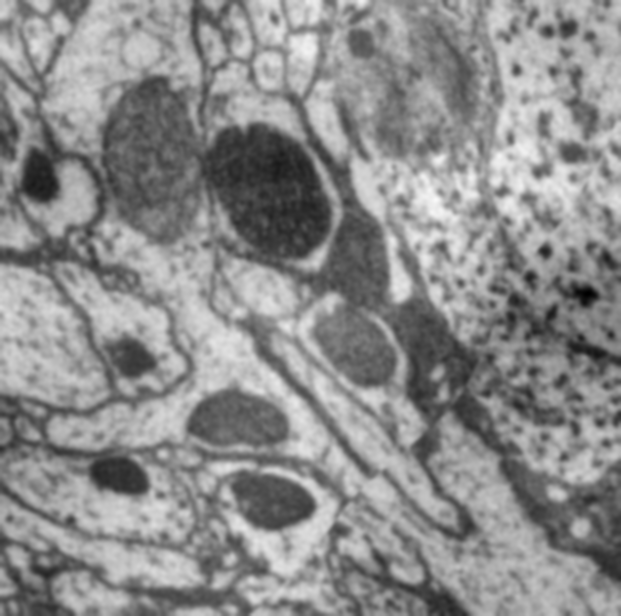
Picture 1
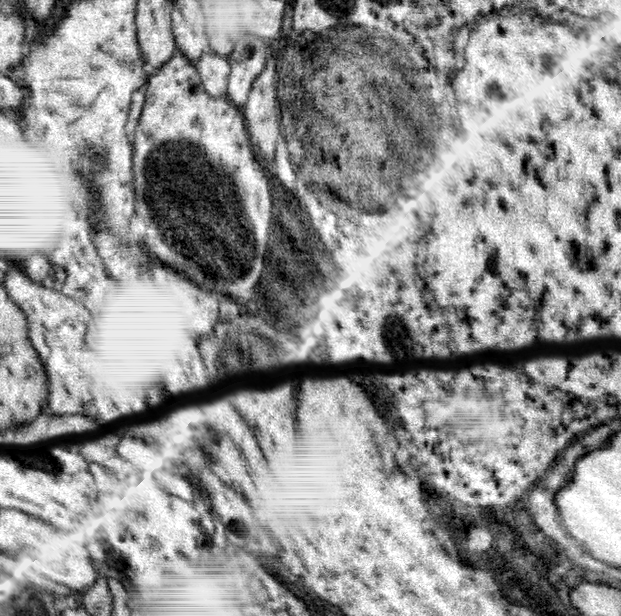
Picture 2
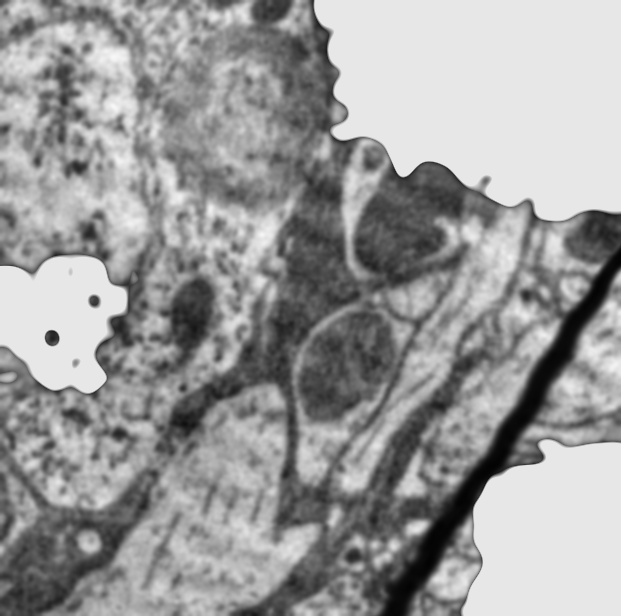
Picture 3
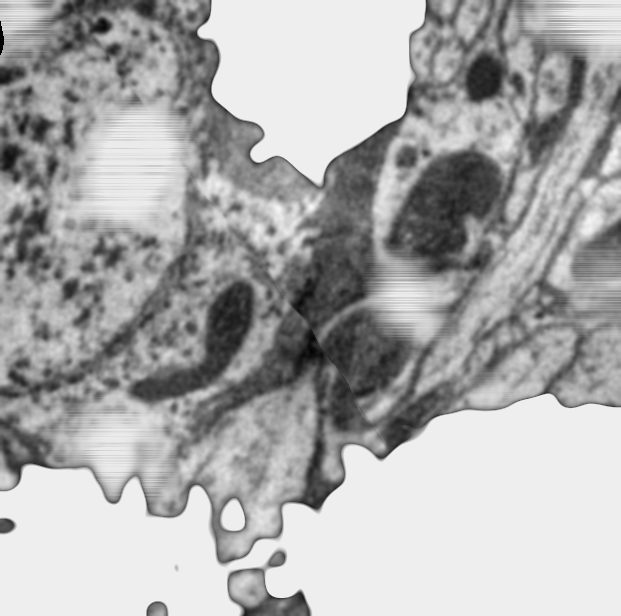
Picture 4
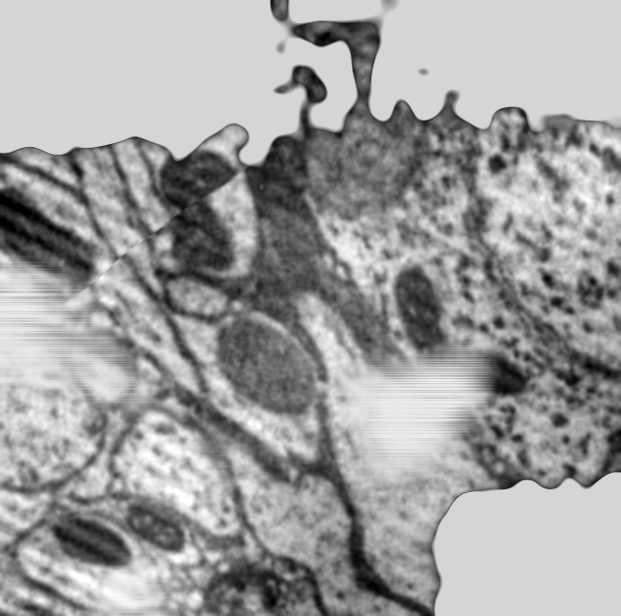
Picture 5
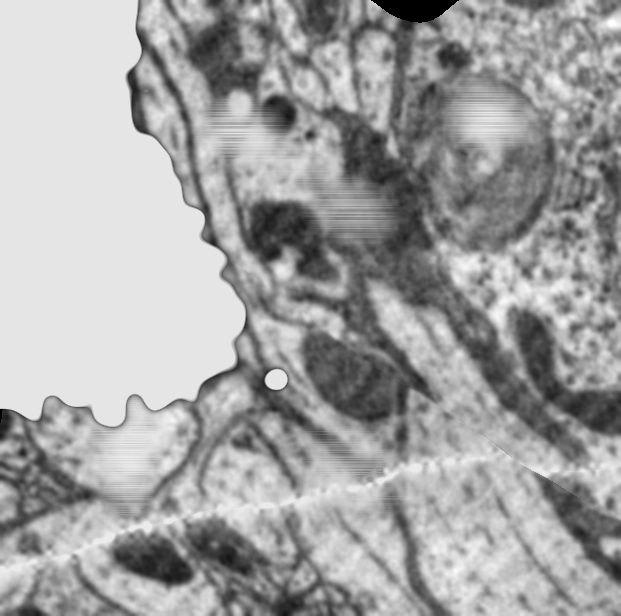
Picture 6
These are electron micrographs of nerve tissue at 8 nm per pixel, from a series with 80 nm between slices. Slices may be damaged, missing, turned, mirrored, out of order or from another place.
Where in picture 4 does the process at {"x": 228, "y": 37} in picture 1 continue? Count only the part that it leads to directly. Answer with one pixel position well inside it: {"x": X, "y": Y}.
{"x": 469, "y": 19}

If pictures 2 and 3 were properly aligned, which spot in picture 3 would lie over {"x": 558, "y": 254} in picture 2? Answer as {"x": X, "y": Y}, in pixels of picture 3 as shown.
{"x": 30, "y": 215}

